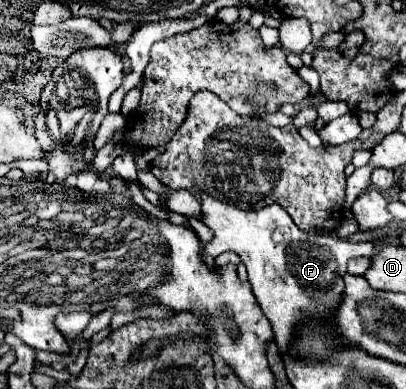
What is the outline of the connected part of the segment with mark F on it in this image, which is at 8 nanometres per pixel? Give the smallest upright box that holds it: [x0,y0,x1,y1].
[198,193,380,351]

